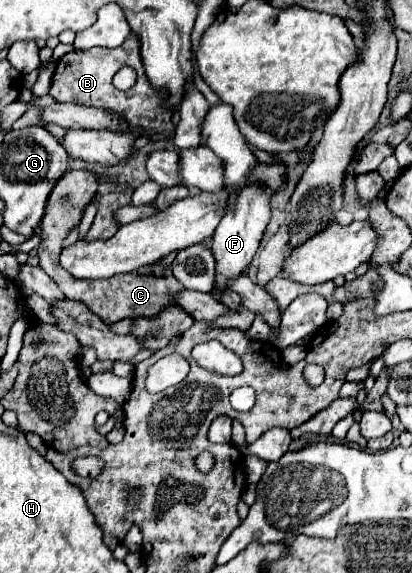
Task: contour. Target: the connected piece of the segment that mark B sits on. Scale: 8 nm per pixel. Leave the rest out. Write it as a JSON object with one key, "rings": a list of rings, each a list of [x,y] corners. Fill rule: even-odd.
{"rings":[[[131,34],[119,48],[91,48],[91,50],[73,50],[65,54],[55,68],[53,80],[51,80],[51,90],[49,96],[53,96],[57,102],[73,102],[73,104],[83,104],[83,106],[93,106],[101,110],[111,110],[119,118],[127,120],[127,124],[137,130],[145,132],[145,136],[153,142],[163,140],[173,136],[173,122],[171,122],[171,112],[165,110],[163,106],[163,96],[157,94],[141,64],[139,56],[139,40],[135,34]],[[131,66],[137,72],[137,84],[129,88],[127,92],[121,92],[113,86],[113,76],[119,68]]]}

